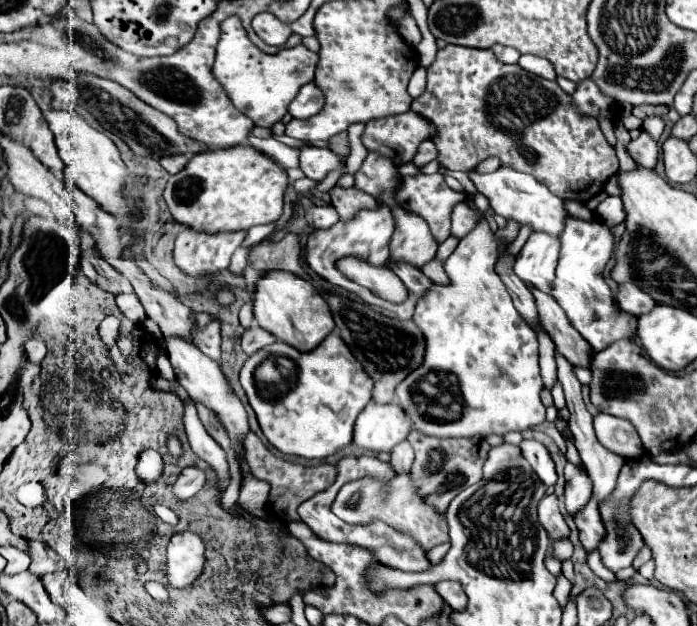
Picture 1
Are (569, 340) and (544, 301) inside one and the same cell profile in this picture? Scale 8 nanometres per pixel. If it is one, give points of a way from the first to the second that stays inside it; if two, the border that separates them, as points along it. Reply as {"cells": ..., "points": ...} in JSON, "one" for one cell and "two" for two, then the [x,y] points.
{"cells":"one","points":[[565,339],[554,331]]}

